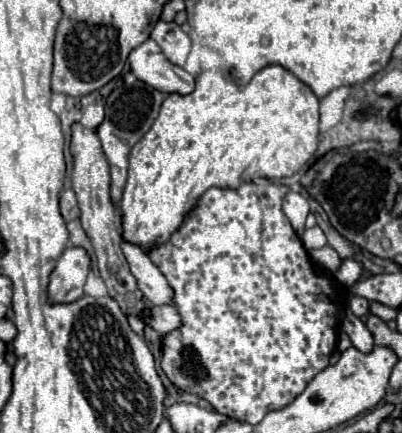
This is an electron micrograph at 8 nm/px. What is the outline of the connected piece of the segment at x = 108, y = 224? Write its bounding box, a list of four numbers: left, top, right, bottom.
[70,123,146,319]

